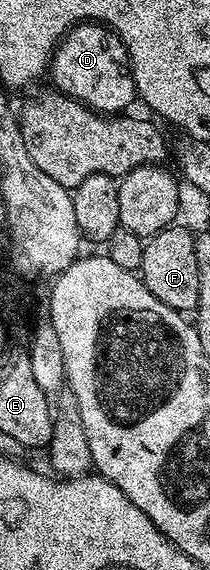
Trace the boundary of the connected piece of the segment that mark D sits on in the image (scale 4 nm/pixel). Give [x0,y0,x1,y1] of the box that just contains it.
[50,22,137,114]

